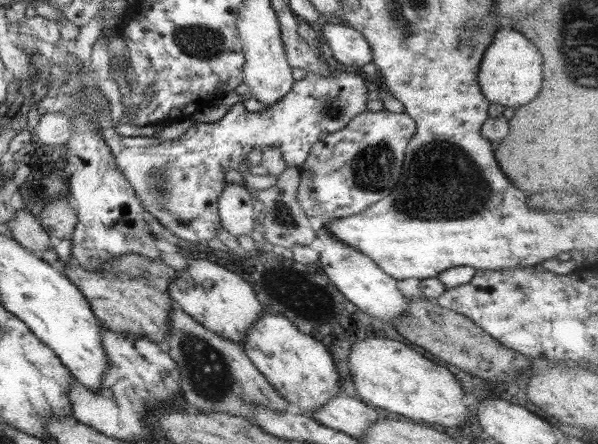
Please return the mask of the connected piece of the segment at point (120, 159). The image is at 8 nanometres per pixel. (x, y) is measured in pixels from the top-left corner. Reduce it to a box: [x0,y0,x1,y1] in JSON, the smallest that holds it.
[97,67,367,244]

